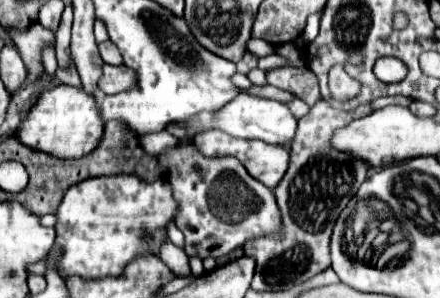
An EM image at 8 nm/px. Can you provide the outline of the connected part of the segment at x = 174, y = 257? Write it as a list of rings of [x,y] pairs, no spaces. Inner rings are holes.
[[[171,239],[163,241],[163,249],[159,249],[159,257],[175,271],[179,277],[187,277],[191,273],[189,269],[189,257],[183,251],[183,247],[177,247],[171,243]]]

